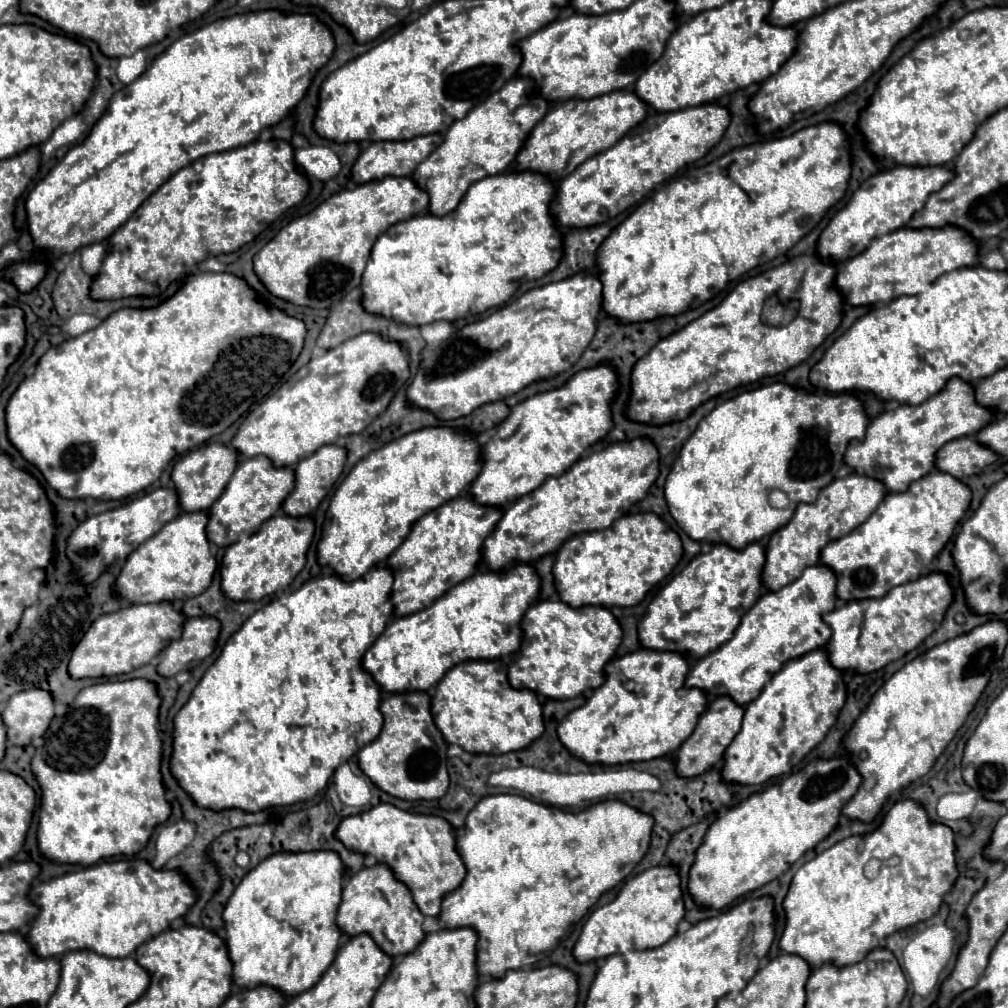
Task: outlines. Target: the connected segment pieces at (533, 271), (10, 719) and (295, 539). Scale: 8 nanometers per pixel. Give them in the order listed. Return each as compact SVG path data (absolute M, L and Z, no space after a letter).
M506 171L470 185L460 205L444 215L416 215L384 231L370 253L362 273L364 311L392 319L400 325L422 327L434 321L458 321L468 315L480 315L492 307L504 305L522 279L540 279L560 261L560 235L548 223L548 199L554 183L530 171Z
M20 691L20 693L12 695L2 713L8 743L30 745L32 739L44 735L52 717L54 717L54 699L52 699L52 695L48 695L48 691Z
M278 513L276 517L268 519L262 523L262 529L258 529L252 537L248 537L246 541L234 543L226 549L222 565L220 565L220 589L224 591L224 595L232 601L260 601L266 595L276 593L278 589L284 589L292 583L292 579L302 571L304 563L306 563L306 551L312 543L314 537L314 523L308 517L290 517L284 513Z

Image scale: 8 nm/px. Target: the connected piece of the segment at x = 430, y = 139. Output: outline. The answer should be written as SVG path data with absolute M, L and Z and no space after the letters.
M434 133L434 135L422 135L422 137L414 137L410 141L378 141L378 143L370 143L360 157L356 159L354 167L352 167L352 181L354 183L370 183L382 177L410 177L414 173L414 169L418 167L418 163L422 163L438 145L442 143L442 135Z

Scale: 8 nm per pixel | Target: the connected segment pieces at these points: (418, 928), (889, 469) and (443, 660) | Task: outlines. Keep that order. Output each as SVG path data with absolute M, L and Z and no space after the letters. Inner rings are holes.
M374 865L358 871L342 889L342 901L336 913L336 925L344 935L366 933L374 943L390 957L400 957L412 953L424 939L422 931L424 915L412 901L410 891L396 881L388 865Z
M950 379L944 385L944 391L932 395L920 405L898 405L896 409L884 411L874 417L866 429L864 441L850 441L844 463L858 475L872 477L884 483L886 491L898 493L908 489L908 483L928 475L934 469L936 451L958 437L974 437L982 427L994 421L996 415L980 407L974 401L972 385L962 379Z
M514 563L506 571L478 571L474 577L454 585L440 599L436 599L430 607L406 615L394 617L384 633L376 639L376 643L364 653L362 667L372 675L382 691L388 693L404 693L404 691L430 691L436 683L462 661L496 661L500 657L512 655L520 649L520 619L524 611L538 599L540 579L536 571L526 563Z

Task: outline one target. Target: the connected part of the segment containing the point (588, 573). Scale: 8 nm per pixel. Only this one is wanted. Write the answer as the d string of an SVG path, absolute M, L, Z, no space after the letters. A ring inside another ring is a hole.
M638 513L616 519L610 527L572 537L564 543L554 561L554 587L570 607L630 607L662 583L682 557L680 537L670 531L658 515Z

